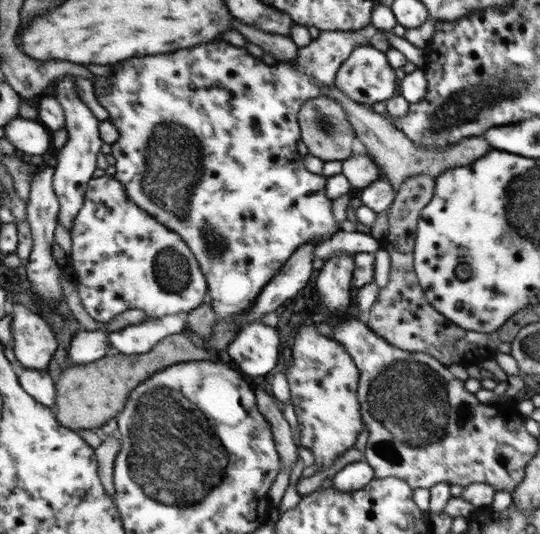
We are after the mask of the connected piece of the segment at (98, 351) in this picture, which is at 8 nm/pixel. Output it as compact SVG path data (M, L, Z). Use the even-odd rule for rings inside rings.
M102 328L78 331L74 337L71 338L67 357L73 364L86 364L91 363L93 360L102 358L109 352L108 342L109 330Z

